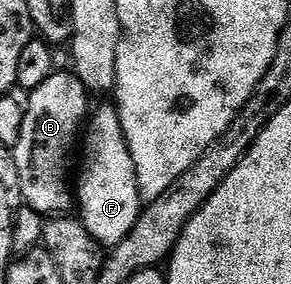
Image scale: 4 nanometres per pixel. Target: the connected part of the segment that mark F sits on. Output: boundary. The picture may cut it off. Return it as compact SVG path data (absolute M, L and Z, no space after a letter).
M114 104L103 105L90 114L81 141L81 157L82 153L83 166L77 169L78 220L98 245L114 247L133 231L141 212L137 167Z

